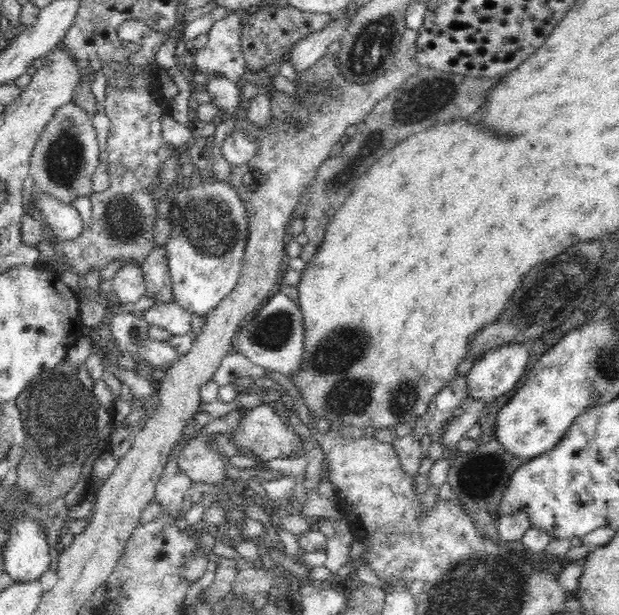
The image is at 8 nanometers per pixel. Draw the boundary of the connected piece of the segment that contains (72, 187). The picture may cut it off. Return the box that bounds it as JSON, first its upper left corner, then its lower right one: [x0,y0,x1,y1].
[29,101,101,205]

